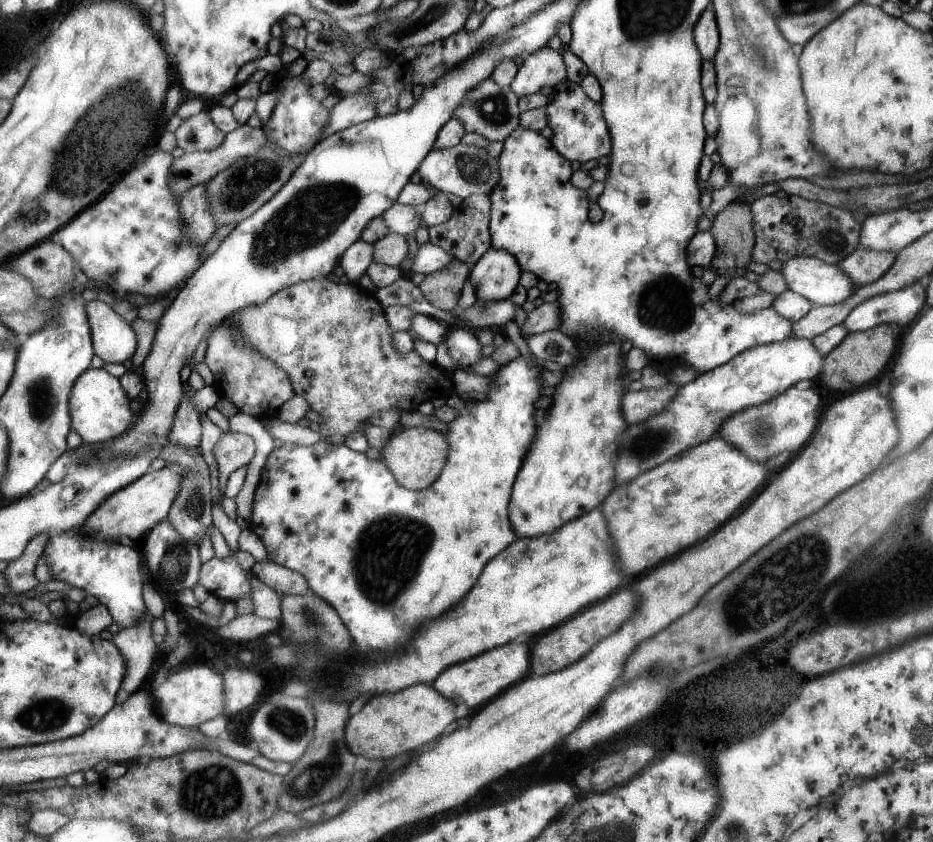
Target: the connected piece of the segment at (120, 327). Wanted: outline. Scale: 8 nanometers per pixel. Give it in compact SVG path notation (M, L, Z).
M101 300L86 304L96 355L104 362L127 362L137 352L137 334L115 309Z

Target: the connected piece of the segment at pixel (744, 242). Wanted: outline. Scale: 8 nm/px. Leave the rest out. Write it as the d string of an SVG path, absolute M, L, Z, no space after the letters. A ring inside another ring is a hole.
M737 201L727 203L723 210L712 217L710 233L714 235L714 241L717 243L717 252L709 266L714 276L722 276L727 282L732 278L743 276L747 271L747 264L753 259L754 227L750 205Z

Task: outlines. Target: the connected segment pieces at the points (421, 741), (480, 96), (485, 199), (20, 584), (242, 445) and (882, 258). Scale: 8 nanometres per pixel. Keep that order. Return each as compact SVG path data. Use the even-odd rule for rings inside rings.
M414 684L403 694L380 694L365 702L359 712L347 719L346 741L349 749L368 759L395 759L411 754L425 745L429 738L437 739L454 722L453 704L437 694L429 684Z
M490 76L482 81L477 81L472 89L469 89L461 102L454 108L453 118L459 119L464 126L464 132L475 132L489 141L502 141L519 122L519 110L517 109L518 96L509 88L509 85L501 87Z
M471 195L462 199L461 203L453 207L451 216L441 224L426 227L428 242L450 252L455 259L470 266L491 247L488 224L490 221L490 200L488 195Z
M48 533L34 536L27 545L23 556L9 563L4 573L7 575L13 593L29 592L35 586L39 586L39 580L35 576L35 568L39 564L39 558L44 556L49 540Z
M229 430L223 433L216 445L218 460L221 462L217 468L217 489L223 492L230 472L240 466L246 466L255 456L254 440L247 434Z
M857 246L837 264L854 282L855 288L877 280L895 260L891 251L874 251Z

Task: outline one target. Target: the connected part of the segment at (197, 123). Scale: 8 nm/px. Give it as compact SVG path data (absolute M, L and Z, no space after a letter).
M208 109L186 118L175 133L179 147L187 153L215 150L227 138L227 134L213 122Z

